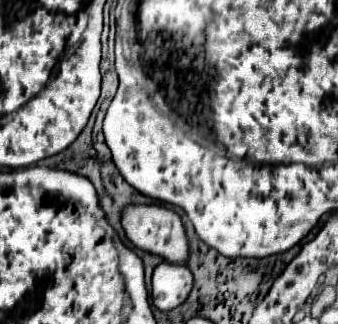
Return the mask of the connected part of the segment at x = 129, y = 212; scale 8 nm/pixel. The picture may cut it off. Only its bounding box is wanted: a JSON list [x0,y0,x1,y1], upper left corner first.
[122,204,190,264]

